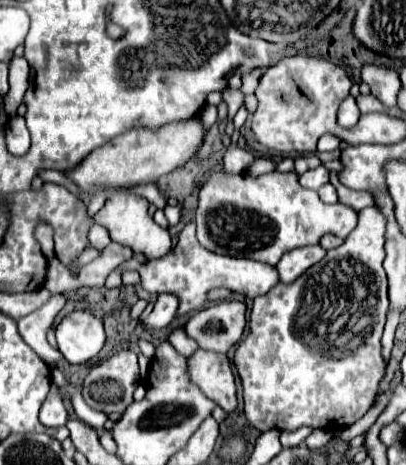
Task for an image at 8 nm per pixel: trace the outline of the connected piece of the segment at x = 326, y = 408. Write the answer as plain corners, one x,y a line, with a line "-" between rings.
371,206
371,208
363,208
359,212
359,224
357,228
345,238
345,242
339,248
333,248
325,254
325,258
317,264
313,264
303,276
297,278
297,282
293,284
277,284
275,288
269,290
269,294
257,296
253,302
253,310
251,310
251,318
249,318
249,334
247,338
239,344
237,352
235,352
235,368
239,372
241,384
243,384
243,402
245,402
245,416
247,420
261,432
265,430
297,430
301,426
313,426
313,428
321,428
321,430
339,430
343,426
353,424
355,420
359,420
375,402
375,396
379,392
379,382
385,374
385,364
381,358
381,334
383,334
383,326
385,326
385,314
387,314
387,276
383,270
383,258
385,258
385,232
387,232
387,218
383,216
383,212
379,210
379,206

